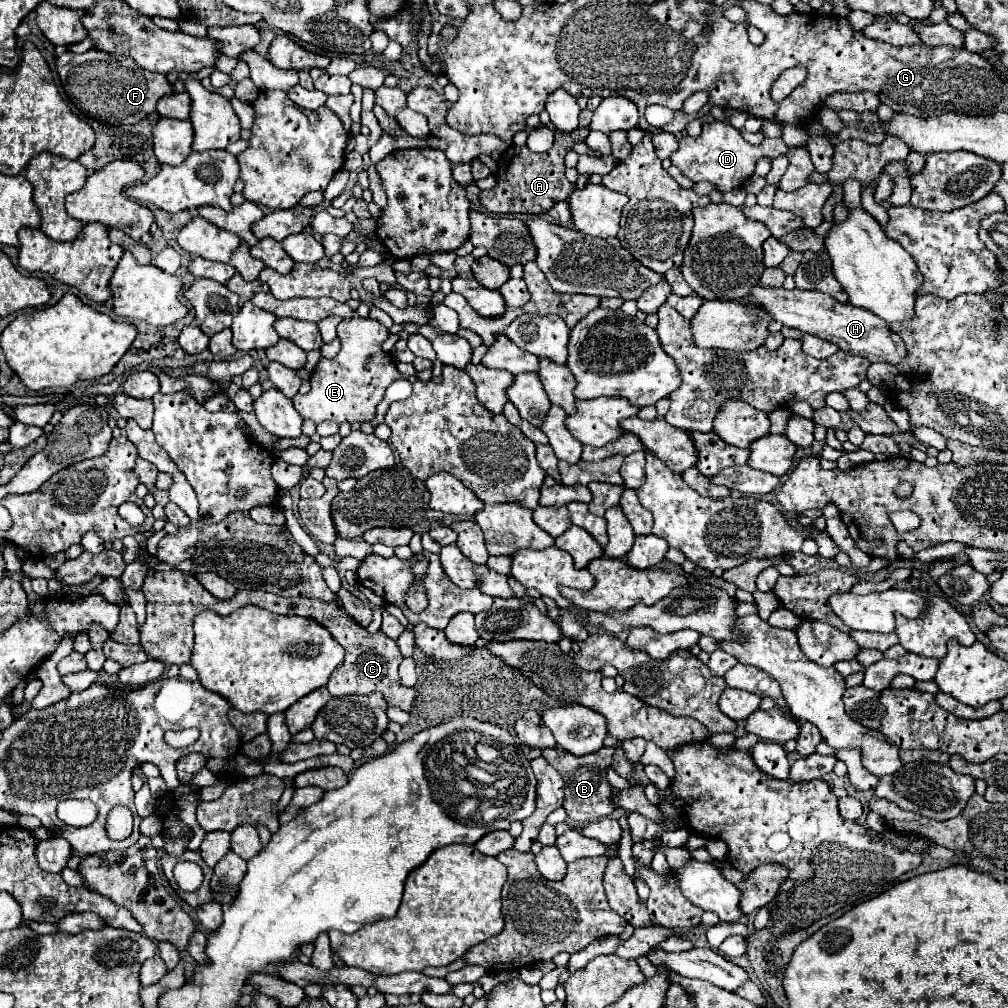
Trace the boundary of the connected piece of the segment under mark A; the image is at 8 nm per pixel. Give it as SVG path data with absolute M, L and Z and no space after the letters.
M556 131L554 147L548 153L534 153L528 147L508 147L498 161L498 183L490 191L482 191L482 207L488 213L530 213L540 215L546 213L556 201L566 201L574 191L574 185L566 179L564 171L564 155L572 149L574 139L572 133Z

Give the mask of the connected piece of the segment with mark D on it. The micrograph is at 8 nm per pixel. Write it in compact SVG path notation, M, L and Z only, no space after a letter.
M712 121L702 127L700 137L682 137L680 147L676 153L672 153L672 163L688 177L690 181L710 181L718 187L718 191L730 191L734 187L740 187L746 183L746 179L754 173L754 165L760 157L778 157L788 151L786 143L782 139L764 139L762 145L750 145L744 141L738 129L734 129L730 123L724 121Z

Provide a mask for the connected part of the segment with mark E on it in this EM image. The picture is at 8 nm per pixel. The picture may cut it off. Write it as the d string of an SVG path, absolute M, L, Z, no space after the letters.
M352 317L340 321L338 339L342 345L340 353L332 359L320 359L310 377L310 391L306 395L296 393L294 407L302 419L312 419L314 423L372 421L376 417L378 403L384 399L386 387L394 379L404 377L396 369L396 359L380 349L380 345L388 339L388 329L370 317Z

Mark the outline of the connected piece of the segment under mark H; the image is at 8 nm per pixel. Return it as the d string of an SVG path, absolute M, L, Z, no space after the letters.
M758 283L756 289L752 289L752 293L748 295L748 301L762 305L772 315L772 319L782 321L788 327L796 327L804 333L818 335L826 341L832 341L842 351L846 351L850 355L860 355L860 357L868 359L870 363L900 365L908 357L906 343L902 341L900 335L890 331L890 325L884 323L884 319L876 317L868 309L856 309L850 303L840 303L840 301L828 297L826 293L800 291L800 289L786 291L782 287L780 289L764 289Z

